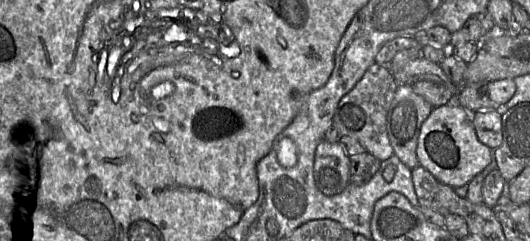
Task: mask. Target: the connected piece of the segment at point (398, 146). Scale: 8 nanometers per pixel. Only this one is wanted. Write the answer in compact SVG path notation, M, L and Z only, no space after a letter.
M399 85L393 101L386 117L386 128L390 144L393 149L393 154L399 158L399 160L411 170L419 166L419 161L416 154L418 138L420 129L423 122L428 118L433 107L420 95L416 94L412 88L412 85Z

